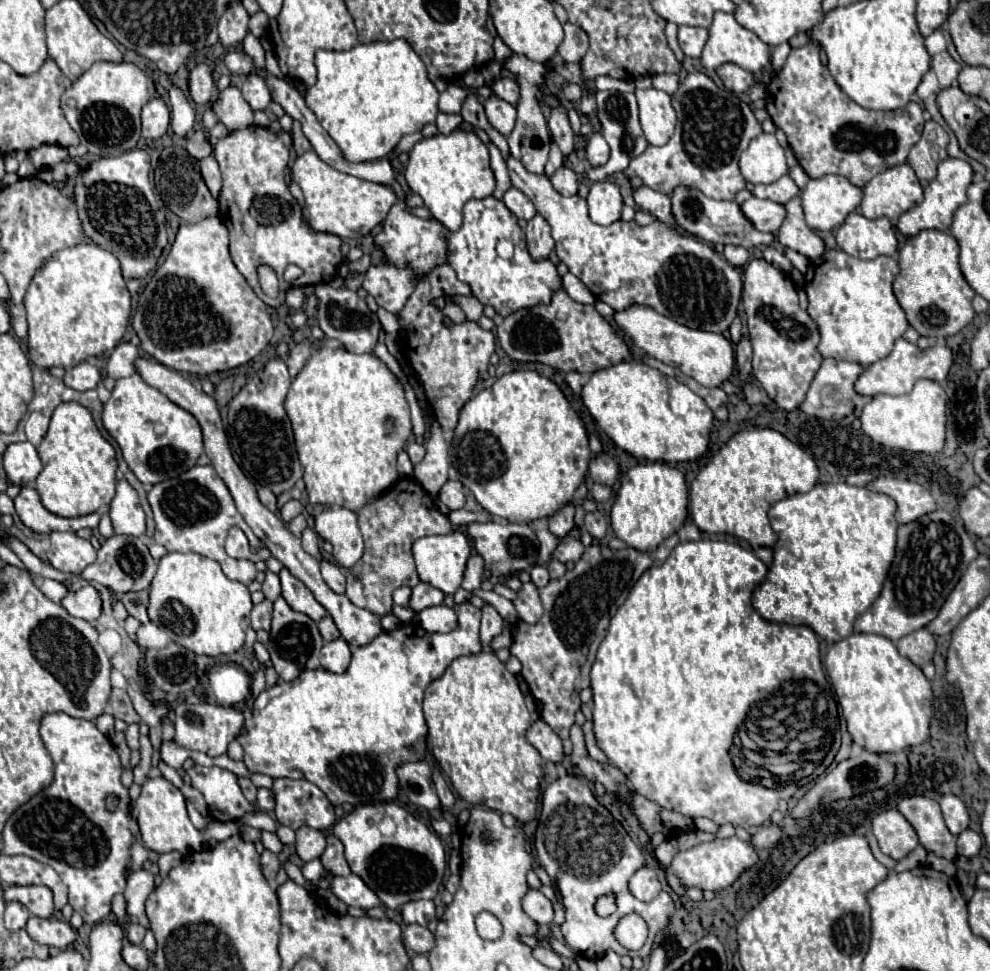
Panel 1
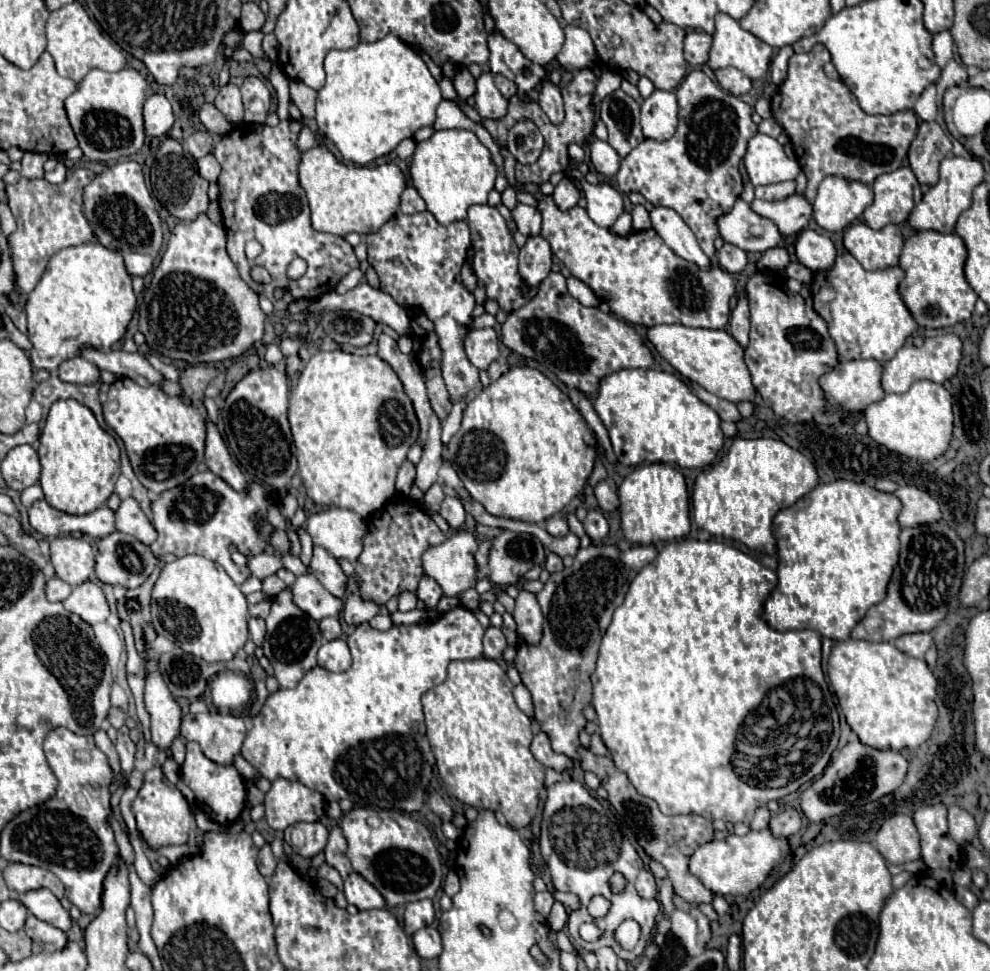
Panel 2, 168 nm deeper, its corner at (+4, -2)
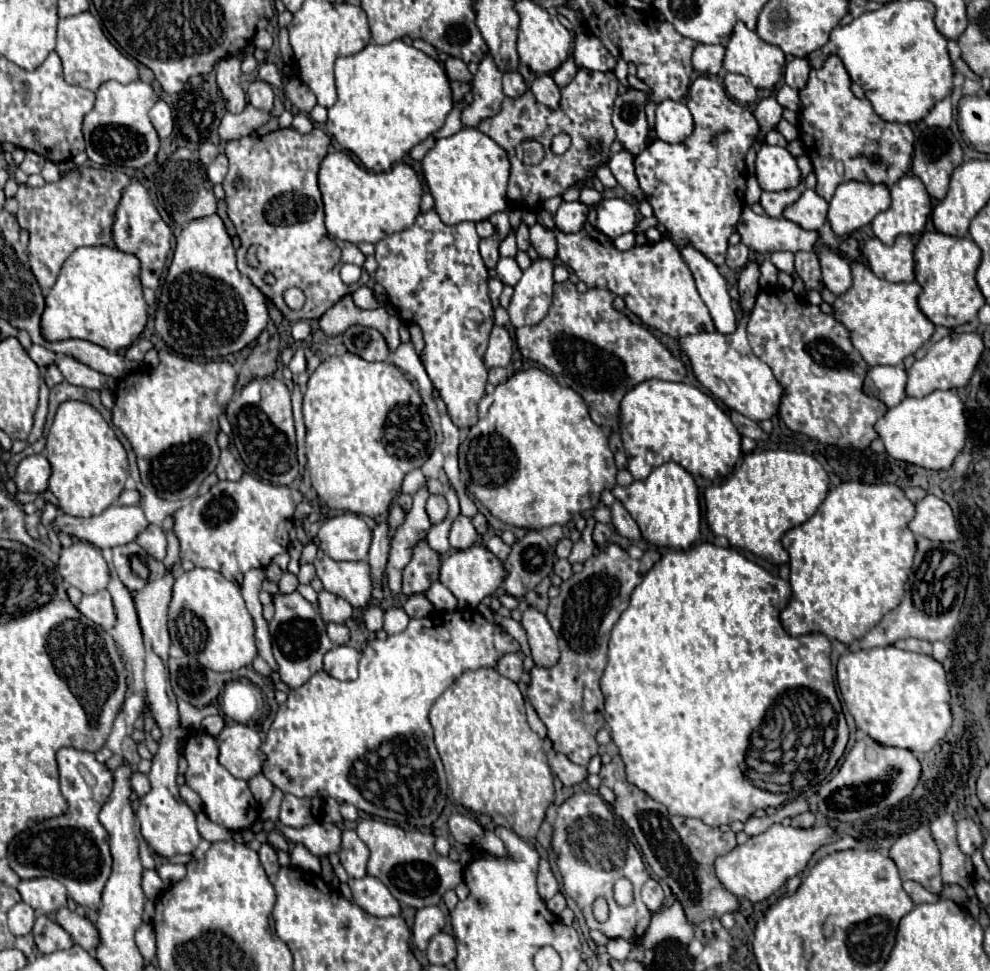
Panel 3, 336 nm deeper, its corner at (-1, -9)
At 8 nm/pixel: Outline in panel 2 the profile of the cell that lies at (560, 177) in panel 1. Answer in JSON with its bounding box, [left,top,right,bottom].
[553,177,581,209]

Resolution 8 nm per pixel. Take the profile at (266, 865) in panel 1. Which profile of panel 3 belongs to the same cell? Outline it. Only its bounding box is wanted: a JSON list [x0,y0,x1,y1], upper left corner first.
[258,842,280,878]

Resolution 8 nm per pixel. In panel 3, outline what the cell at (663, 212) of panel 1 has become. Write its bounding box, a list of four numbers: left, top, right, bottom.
[680,246,736,334]

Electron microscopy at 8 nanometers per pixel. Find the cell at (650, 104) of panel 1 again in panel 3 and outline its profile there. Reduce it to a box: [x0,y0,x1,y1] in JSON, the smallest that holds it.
[656,100,694,144]

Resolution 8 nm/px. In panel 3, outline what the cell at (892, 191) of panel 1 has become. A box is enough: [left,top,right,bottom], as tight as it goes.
[872,176,932,246]

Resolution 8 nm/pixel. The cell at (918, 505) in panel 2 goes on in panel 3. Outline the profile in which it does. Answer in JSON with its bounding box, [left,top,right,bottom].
[910,494,958,542]

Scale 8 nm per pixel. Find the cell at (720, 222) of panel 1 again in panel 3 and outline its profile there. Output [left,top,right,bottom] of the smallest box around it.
[738,206,820,252]

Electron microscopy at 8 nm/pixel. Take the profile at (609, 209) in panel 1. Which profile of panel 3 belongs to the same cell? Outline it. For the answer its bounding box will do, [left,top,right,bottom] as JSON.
[596,198,636,240]

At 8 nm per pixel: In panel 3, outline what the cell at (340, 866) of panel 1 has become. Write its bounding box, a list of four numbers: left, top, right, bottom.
[338,830,370,878]

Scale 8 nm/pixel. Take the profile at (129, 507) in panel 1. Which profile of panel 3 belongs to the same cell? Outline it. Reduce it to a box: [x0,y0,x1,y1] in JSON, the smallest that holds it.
[136,524,166,560]

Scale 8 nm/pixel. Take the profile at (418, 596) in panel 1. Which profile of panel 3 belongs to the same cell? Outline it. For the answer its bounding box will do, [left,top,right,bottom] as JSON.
[426,582,458,612]

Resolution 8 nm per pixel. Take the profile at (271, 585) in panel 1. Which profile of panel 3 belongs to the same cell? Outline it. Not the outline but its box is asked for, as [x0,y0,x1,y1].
[278,572,298,594]

